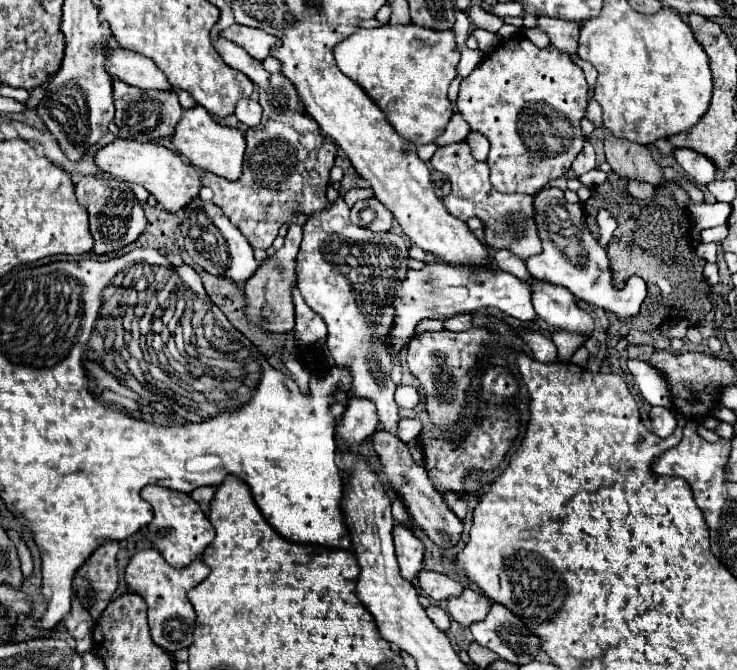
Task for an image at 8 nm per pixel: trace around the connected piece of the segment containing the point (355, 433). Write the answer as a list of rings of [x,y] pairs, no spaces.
[[[352,397],[342,419],[336,425],[336,435],[338,439],[348,445],[360,445],[372,431],[378,429],[378,419],[376,419],[376,407],[368,403],[366,399],[356,399]]]

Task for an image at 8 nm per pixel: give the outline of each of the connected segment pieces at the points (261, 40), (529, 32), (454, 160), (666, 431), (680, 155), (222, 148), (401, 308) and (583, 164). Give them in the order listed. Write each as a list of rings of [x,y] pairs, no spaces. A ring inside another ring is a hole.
[[[234,23],[232,27],[222,31],[224,39],[230,39],[232,43],[240,45],[242,49],[246,49],[254,59],[264,61],[270,55],[272,45],[280,45],[280,39],[262,31],[262,29],[252,29],[246,25],[238,25]]]
[[[526,29],[526,31],[524,31],[524,35],[526,35],[526,37],[528,37],[536,47],[540,47],[540,49],[546,49],[546,47],[550,45],[548,35],[544,35],[544,33],[536,31],[536,29]]]
[[[458,141],[458,143],[450,143],[440,147],[434,157],[430,159],[432,167],[436,171],[442,171],[444,175],[448,175],[450,183],[452,183],[452,193],[450,193],[450,201],[444,201],[446,209],[460,217],[460,219],[470,219],[470,217],[480,217],[484,221],[484,229],[486,229],[486,237],[484,243],[492,245],[496,249],[500,247],[508,247],[512,251],[516,251],[516,255],[520,255],[520,259],[528,259],[530,255],[540,253],[540,239],[534,227],[534,211],[532,211],[532,195],[504,195],[498,193],[490,179],[488,179],[488,165],[480,163],[472,157],[472,149],[466,141]]]
[[[652,409],[650,419],[652,419],[652,431],[660,437],[668,437],[678,427],[676,415],[668,409]]]
[[[676,149],[674,157],[678,161],[678,165],[696,179],[696,183],[700,185],[708,185],[712,181],[716,181],[716,165],[712,159],[708,159],[702,153],[696,153],[692,149]]]
[[[196,105],[196,107],[184,111],[180,123],[176,125],[172,143],[176,145],[180,155],[190,159],[190,163],[194,167],[210,171],[210,173],[226,177],[226,179],[240,179],[244,149],[246,149],[244,133],[236,127],[226,127],[226,125],[216,123],[202,105]]]
[[[426,265],[420,271],[408,271],[406,281],[400,291],[394,295],[394,307],[396,307],[396,323],[392,331],[390,345],[392,347],[392,379],[396,385],[400,385],[402,379],[402,367],[398,351],[406,343],[406,339],[414,333],[420,319],[426,317],[454,317],[458,313],[470,313],[484,307],[496,307],[520,321],[532,321],[534,319],[534,305],[532,305],[532,283],[522,281],[506,271],[494,269],[494,271],[472,271],[464,267],[446,267],[446,265]]]
[[[586,139],[582,153],[580,153],[580,155],[574,159],[574,163],[572,163],[572,171],[574,171],[576,175],[582,175],[582,173],[586,173],[586,171],[590,171],[590,169],[594,169],[594,167],[596,167],[596,163],[594,163],[594,147],[592,147],[592,143]]]

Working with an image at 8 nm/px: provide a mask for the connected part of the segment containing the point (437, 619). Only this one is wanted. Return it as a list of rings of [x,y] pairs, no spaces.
[[[430,605],[430,607],[426,609],[426,613],[428,613],[428,617],[434,621],[434,625],[436,625],[440,631],[448,631],[448,627],[450,627],[450,617],[448,617],[448,613],[446,613],[442,607]]]

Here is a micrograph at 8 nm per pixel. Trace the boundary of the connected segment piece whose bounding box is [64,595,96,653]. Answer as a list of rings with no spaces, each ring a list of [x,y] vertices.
[[[74,595],[72,599],[72,611],[70,615],[64,619],[64,625],[68,629],[68,633],[76,639],[76,651],[84,653],[88,649],[92,649],[92,627],[96,625],[94,619],[88,615],[90,611],[86,609],[84,603],[80,603],[80,599]]]

